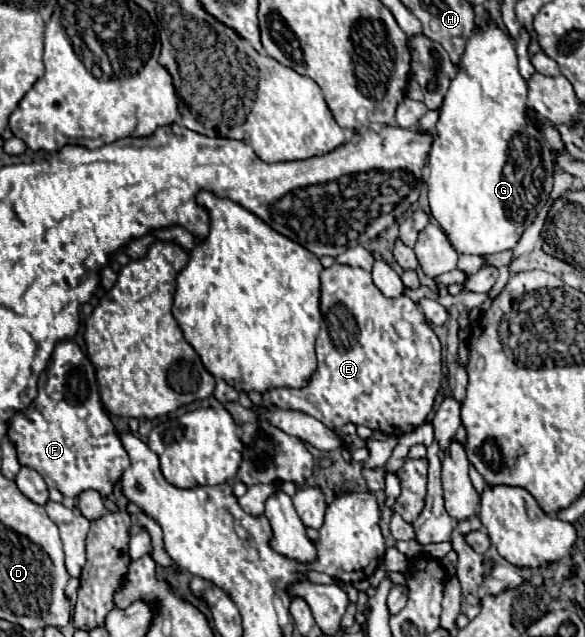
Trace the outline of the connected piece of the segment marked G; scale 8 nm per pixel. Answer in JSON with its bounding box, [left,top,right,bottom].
[429,16,553,256]

